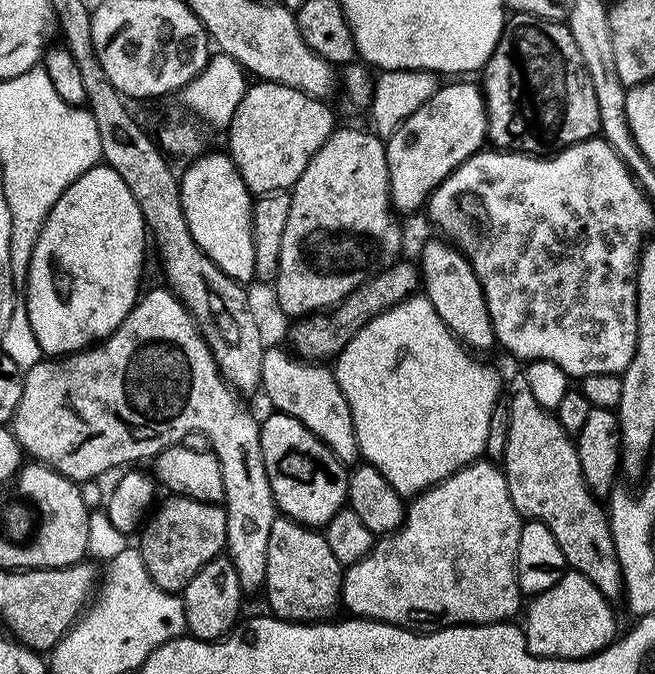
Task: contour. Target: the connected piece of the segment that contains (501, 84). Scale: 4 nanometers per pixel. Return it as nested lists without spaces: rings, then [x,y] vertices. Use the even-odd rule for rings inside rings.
[[[512,12],[504,21],[504,29],[490,54],[490,58],[482,69],[482,91],[484,94],[484,109],[488,115],[487,143],[496,150],[510,152],[527,152],[529,156],[547,156],[577,144],[579,140],[593,139],[599,133],[600,119],[598,118],[598,102],[594,99],[594,86],[590,82],[590,74],[586,74],[586,66],[582,62],[582,54],[578,54],[578,45],[570,34],[567,23],[554,20],[543,20],[541,16],[531,16],[525,12]]]

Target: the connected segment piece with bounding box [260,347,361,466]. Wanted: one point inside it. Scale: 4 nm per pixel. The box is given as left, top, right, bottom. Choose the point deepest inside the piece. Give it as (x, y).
(308, 391)

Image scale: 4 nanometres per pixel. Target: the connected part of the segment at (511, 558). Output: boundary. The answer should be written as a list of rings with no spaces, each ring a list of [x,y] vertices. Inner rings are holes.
[[[487,458],[473,460],[464,468],[459,468],[453,476],[445,480],[439,480],[432,488],[411,497],[407,505],[404,521],[399,528],[391,534],[384,534],[372,545],[372,551],[365,554],[362,559],[344,568],[344,581],[340,587],[340,598],[343,607],[349,608],[351,615],[366,620],[380,620],[384,624],[396,624],[400,628],[410,628],[413,632],[427,634],[436,632],[440,628],[453,626],[471,626],[474,624],[498,624],[508,622],[520,608],[520,583],[516,580],[516,559],[518,558],[518,538],[520,537],[520,525],[522,517],[518,510],[514,510],[514,502],[510,502],[510,490],[506,486],[506,478],[503,471],[493,461]]]

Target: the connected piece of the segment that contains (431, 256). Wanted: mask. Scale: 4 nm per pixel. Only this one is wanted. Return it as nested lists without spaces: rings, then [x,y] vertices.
[[[443,238],[428,240],[420,252],[418,267],[422,277],[422,292],[430,306],[438,310],[438,318],[456,335],[465,348],[476,354],[484,354],[487,348],[497,347],[496,335],[492,329],[490,310],[486,306],[486,294],[482,282],[474,274],[472,264],[460,249]]]

